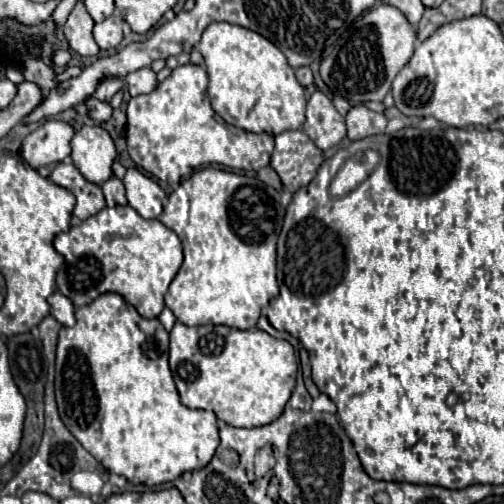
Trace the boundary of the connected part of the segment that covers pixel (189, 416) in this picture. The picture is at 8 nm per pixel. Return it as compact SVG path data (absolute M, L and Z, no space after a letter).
M104 293L98 295L90 305L78 307L76 309L76 325L74 327L62 327L58 333L58 353L56 353L56 403L58 403L58 411L60 411L60 419L62 423L68 427L68 431L82 443L82 447L86 451L90 451L96 461L118 475L124 475L128 481L132 483L142 483L142 485L160 485L166 481L174 481L176 477L180 477L184 471L194 471L200 467L206 467L220 443L218 437L218 427L216 427L216 415L212 411L204 411L204 409L188 409L180 403L170 367L168 367L168 331L162 327L162 323L158 319L146 319L142 317L132 305L128 305L124 301L122 295L118 293Z

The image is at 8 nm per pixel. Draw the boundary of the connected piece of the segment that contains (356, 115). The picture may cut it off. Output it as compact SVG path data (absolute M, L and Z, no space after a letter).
M354 105L346 115L350 141L358 141L368 135L384 133L386 123L388 123L388 119L384 117L384 113L374 113L366 105Z

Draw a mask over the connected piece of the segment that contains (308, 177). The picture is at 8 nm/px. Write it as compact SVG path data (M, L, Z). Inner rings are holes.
M300 129L280 133L274 141L276 147L270 157L270 167L278 173L282 191L296 193L312 181L324 161L324 155Z

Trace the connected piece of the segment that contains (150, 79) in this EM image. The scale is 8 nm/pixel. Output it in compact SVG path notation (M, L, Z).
M142 67L138 71L132 71L126 75L126 83L128 83L128 93L132 97L142 95L142 93L150 93L156 89L158 81L156 81L156 73L150 67Z

